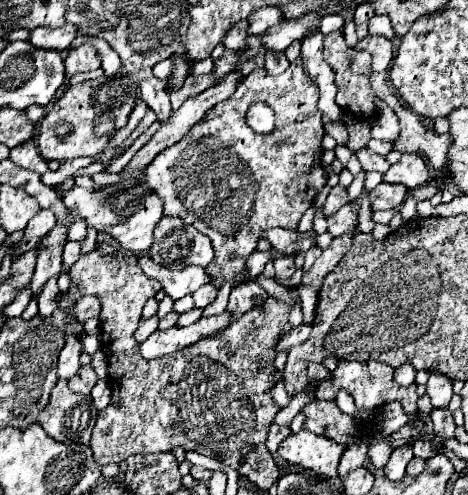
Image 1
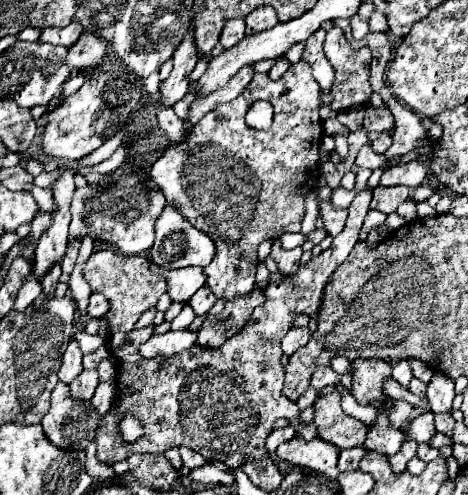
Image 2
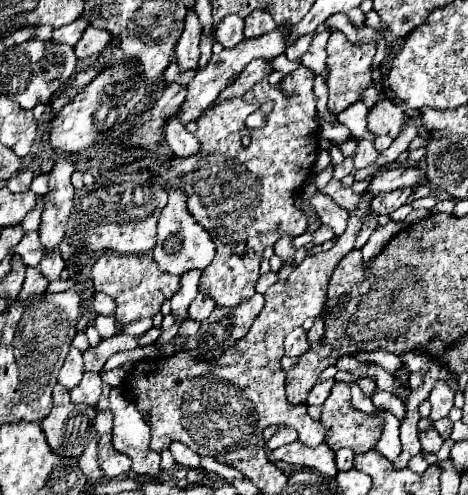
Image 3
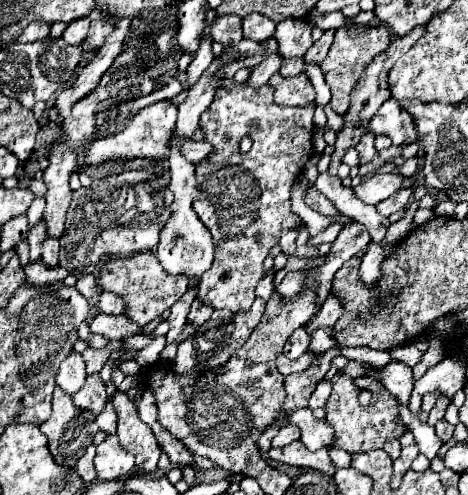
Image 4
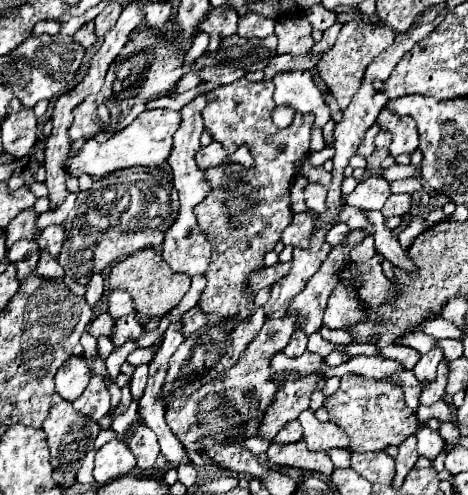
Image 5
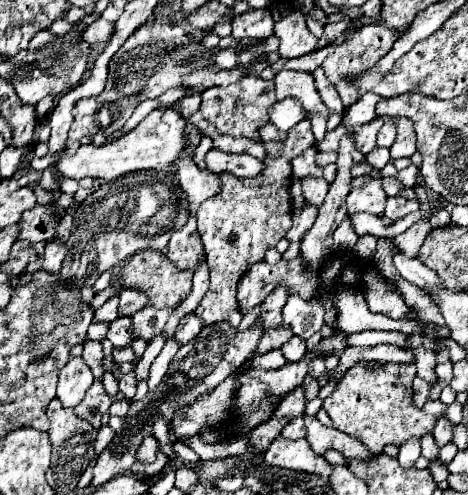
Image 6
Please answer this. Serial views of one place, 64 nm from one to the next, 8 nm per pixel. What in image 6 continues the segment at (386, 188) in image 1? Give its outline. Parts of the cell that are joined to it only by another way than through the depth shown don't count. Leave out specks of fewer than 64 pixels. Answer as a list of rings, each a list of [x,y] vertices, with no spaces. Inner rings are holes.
[[[394,196],[394,198],[388,198],[388,204],[386,204],[386,216],[390,220],[400,220],[404,218],[406,214],[410,212],[416,212],[420,208],[420,202],[418,200],[408,200],[408,198],[400,198],[400,196]]]

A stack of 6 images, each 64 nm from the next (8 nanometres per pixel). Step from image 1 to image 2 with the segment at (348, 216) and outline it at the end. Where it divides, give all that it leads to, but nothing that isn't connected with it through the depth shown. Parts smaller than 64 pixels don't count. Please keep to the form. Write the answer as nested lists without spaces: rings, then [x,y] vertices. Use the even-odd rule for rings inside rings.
[[[320,200],[318,206],[320,206],[320,214],[322,214],[324,228],[332,237],[337,236],[342,231],[342,228],[344,228],[344,224],[346,224],[348,210],[334,208],[330,204],[330,200]]]

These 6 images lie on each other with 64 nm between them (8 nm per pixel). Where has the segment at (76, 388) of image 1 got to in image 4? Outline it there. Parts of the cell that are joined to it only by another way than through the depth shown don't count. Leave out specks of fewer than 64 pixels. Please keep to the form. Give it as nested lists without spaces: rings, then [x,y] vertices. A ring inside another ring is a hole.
[[[92,374],[86,378],[86,384],[84,388],[72,396],[74,400],[74,406],[76,408],[82,408],[82,410],[90,410],[94,416],[98,416],[104,406],[106,406],[106,400],[108,400],[108,394],[106,394],[106,386],[102,382],[102,378],[98,374]]]

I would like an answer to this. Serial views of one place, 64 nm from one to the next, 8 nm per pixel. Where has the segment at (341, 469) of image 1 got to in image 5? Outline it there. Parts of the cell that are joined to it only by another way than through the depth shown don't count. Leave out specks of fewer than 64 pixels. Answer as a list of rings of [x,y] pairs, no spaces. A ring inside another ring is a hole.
[[[330,450],[328,456],[332,458],[332,464],[336,468],[346,468],[350,466],[350,454],[348,452],[342,452],[342,450]]]

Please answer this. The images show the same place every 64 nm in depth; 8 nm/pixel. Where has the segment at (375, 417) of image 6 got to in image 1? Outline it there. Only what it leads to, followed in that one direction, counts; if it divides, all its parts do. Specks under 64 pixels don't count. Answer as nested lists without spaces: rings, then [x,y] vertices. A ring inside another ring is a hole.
[[[314,400],[302,412],[306,414],[306,430],[316,436],[326,436],[344,446],[354,444],[362,436],[358,424],[336,406],[336,400]]]

